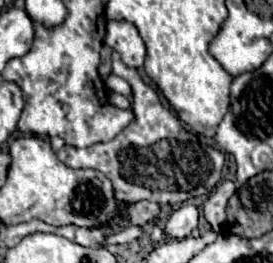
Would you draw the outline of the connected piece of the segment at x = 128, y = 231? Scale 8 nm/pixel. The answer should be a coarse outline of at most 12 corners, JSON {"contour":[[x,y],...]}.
{"contour":[[144,226],[126,228],[109,236],[104,244],[132,244]]}

